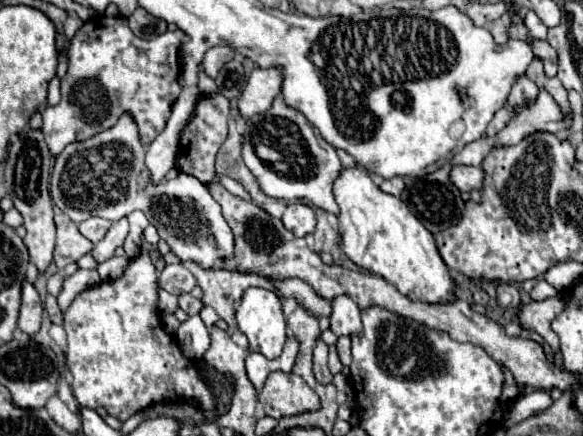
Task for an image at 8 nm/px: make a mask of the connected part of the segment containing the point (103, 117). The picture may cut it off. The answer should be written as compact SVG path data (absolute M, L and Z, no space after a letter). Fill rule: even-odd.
M99 17L83 23L83 27L75 33L69 45L69 69L61 79L61 101L55 107L45 107L43 111L43 135L53 155L59 155L65 145L73 141L89 139L91 135L105 131L115 125L121 113L129 111L137 125L143 143L151 143L159 131L163 131L167 123L167 115L171 115L171 105L179 97L179 47L187 41L187 35L179 29L165 31L155 39L139 39L131 33L125 17Z

